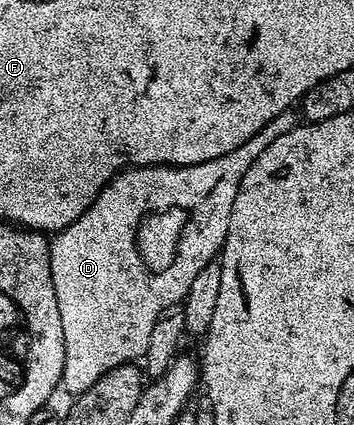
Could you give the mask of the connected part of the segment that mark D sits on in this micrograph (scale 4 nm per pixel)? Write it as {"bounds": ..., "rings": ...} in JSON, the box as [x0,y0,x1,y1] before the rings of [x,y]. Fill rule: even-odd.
{"bounds":[50,109,300,396],"rings":[[[294,109],[281,112],[281,116],[277,116],[265,128],[261,128],[261,132],[249,136],[249,140],[245,140],[241,148],[233,148],[233,152],[225,152],[225,156],[217,156],[217,160],[205,160],[205,164],[193,164],[192,166],[128,165],[126,170],[120,170],[115,177],[105,183],[99,195],[93,200],[93,204],[89,204],[89,208],[76,222],[58,231],[50,239],[53,292],[57,292],[57,308],[61,312],[61,332],[65,332],[65,368],[61,383],[64,391],[67,389],[71,396],[83,394],[89,388],[93,388],[93,384],[97,384],[97,380],[105,372],[118,366],[138,363],[146,355],[149,348],[149,336],[153,333],[153,324],[157,324],[157,316],[161,316],[165,308],[180,305],[183,297],[189,292],[189,284],[193,284],[193,279],[197,277],[197,272],[201,272],[205,264],[216,261],[217,255],[222,251],[223,241],[229,232],[229,216],[233,212],[233,200],[237,200],[237,188],[241,188],[241,180],[245,172],[249,172],[253,160],[257,160],[257,156],[261,156],[261,152],[265,152],[265,148],[269,148],[269,144],[273,144],[277,136],[289,132],[293,127],[300,125],[300,122],[300,115]]]}

